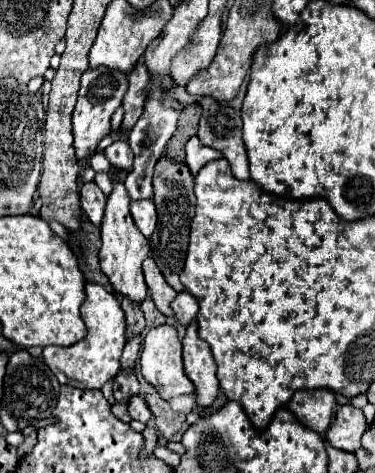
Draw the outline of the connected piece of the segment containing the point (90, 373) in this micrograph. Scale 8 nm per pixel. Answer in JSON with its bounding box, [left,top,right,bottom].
[44,282,124,388]

